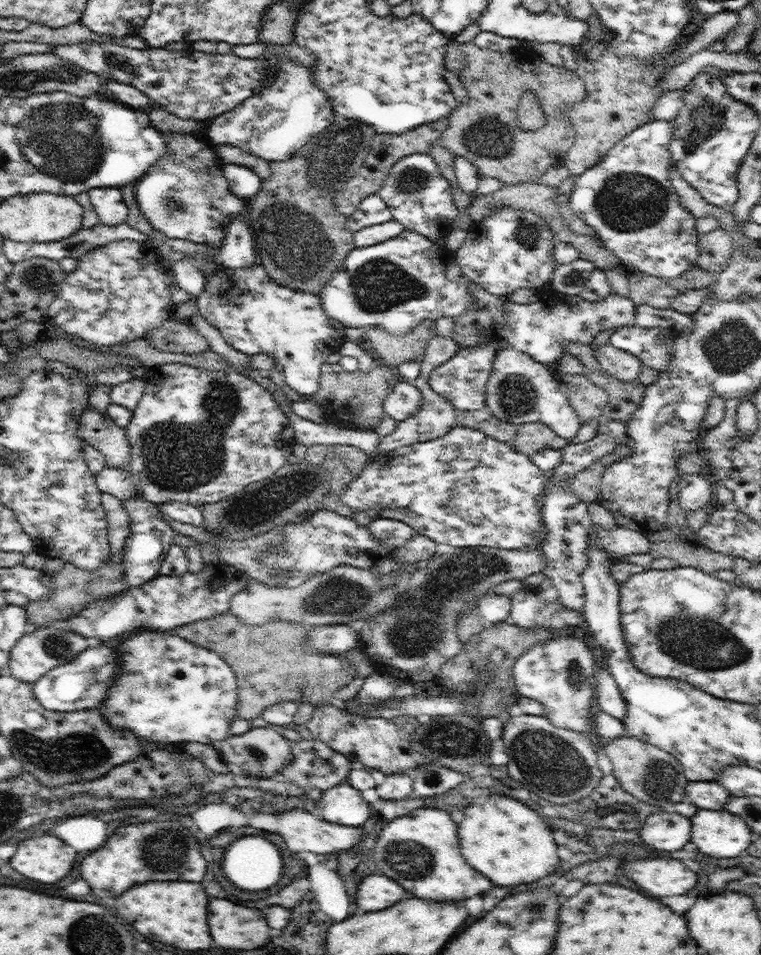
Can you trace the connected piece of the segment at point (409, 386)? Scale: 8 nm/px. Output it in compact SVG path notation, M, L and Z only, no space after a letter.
M412 381L398 382L384 399L383 411L396 422L403 421L419 411L421 402L421 392Z

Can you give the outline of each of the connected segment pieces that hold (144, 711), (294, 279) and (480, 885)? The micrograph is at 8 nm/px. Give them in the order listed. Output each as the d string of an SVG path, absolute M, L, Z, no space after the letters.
M140 629L134 636L121 642L117 650L117 655L119 658L117 675L114 677L113 683L106 693L106 698L100 705L104 709L104 719L109 726L131 730L136 737L144 740L147 747L152 747L156 744L162 744L162 746L171 744L171 747L178 748L178 745L183 742L200 742L208 745L217 745L218 742L230 736L230 723L237 716L237 676L233 668L214 651L196 646L196 644L186 641L185 638L174 634L173 631Z
M335 116L330 126L315 134L307 145L297 150L288 160L269 162L270 178L263 180L260 190L246 200L246 209L250 212L250 228L256 245L257 262L264 266L270 280L294 291L320 296L324 285L334 278L333 275L338 270L342 270L348 254L357 247L354 232L347 226L347 216L338 212L333 201L334 194L337 194L364 164L376 133L373 126Z
M420 808L382 826L374 846L376 866L388 878L424 900L466 900L490 888L490 880L478 874L460 854L458 826L444 810Z

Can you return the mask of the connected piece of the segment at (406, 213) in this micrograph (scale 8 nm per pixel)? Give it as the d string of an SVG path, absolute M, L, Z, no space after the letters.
M416 153L394 164L384 186L376 194L380 195L391 210L393 219L401 222L405 230L436 242L452 232L452 224L458 214L450 189L450 183L440 173L432 156Z

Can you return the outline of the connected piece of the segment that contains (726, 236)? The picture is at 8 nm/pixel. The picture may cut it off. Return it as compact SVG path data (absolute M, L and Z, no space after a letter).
M721 228L700 235L700 258L695 266L713 273L722 273L732 259L732 234Z

